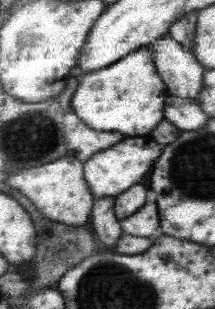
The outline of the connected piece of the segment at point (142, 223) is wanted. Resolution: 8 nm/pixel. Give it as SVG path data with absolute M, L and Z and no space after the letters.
M156 202L145 203L135 214L120 219L124 234L154 238L160 232L160 210Z

